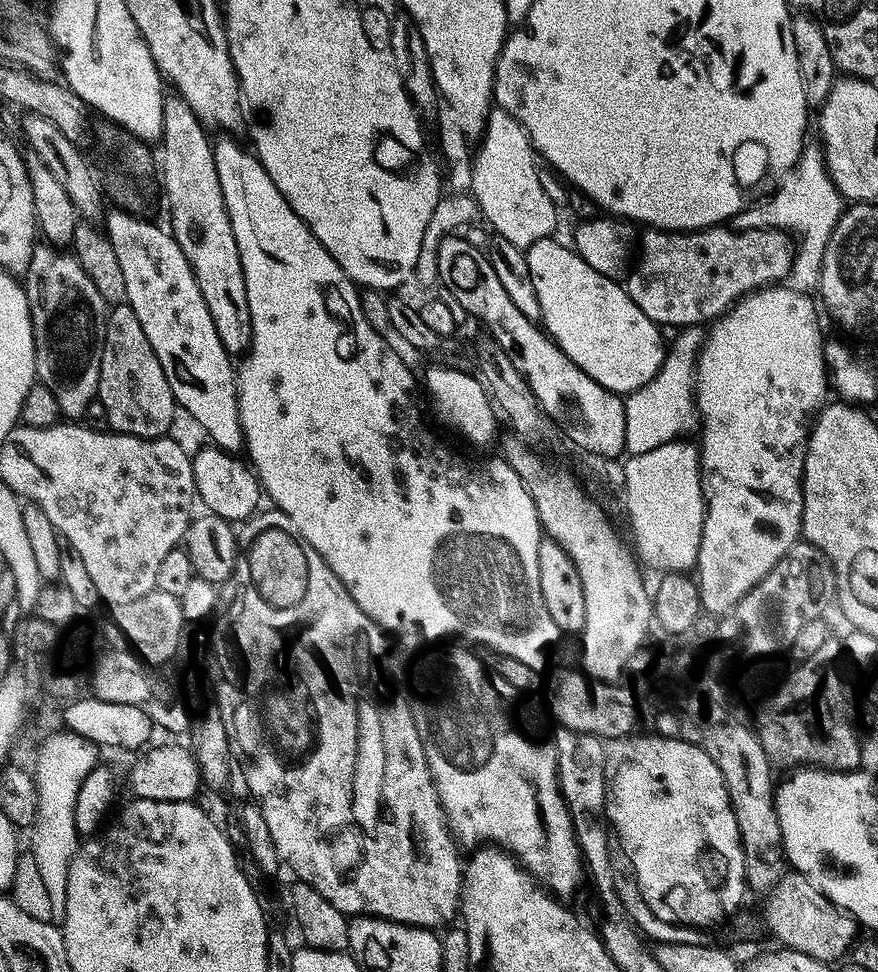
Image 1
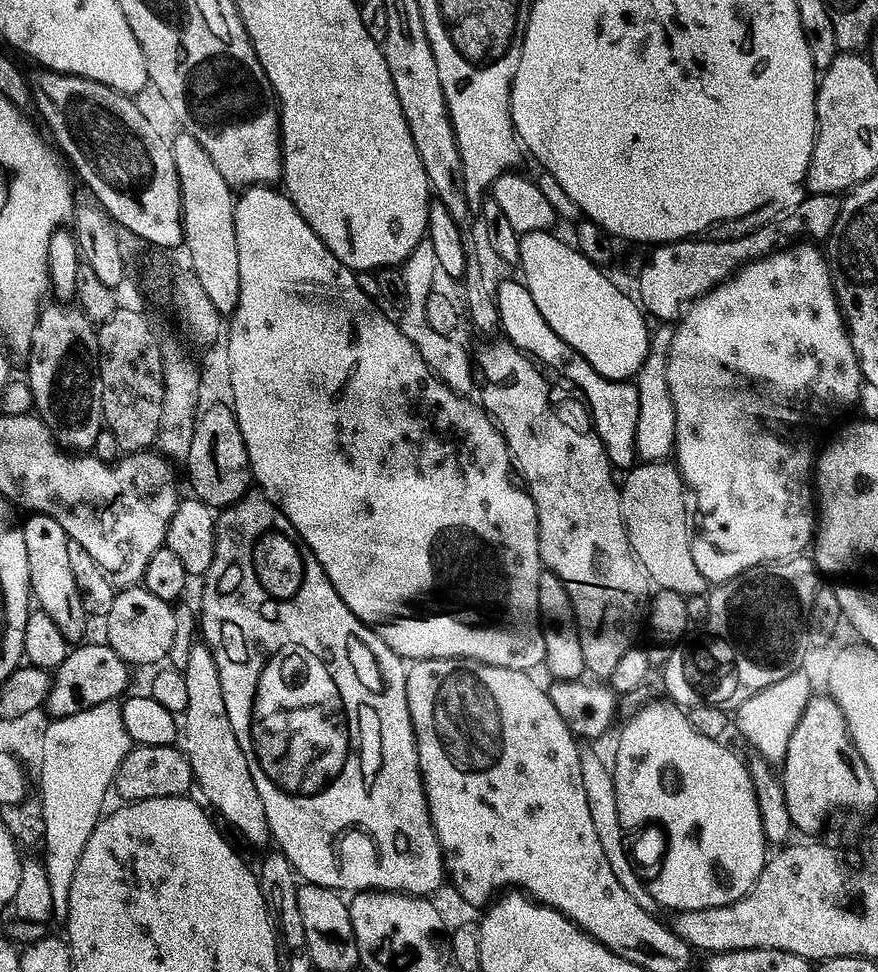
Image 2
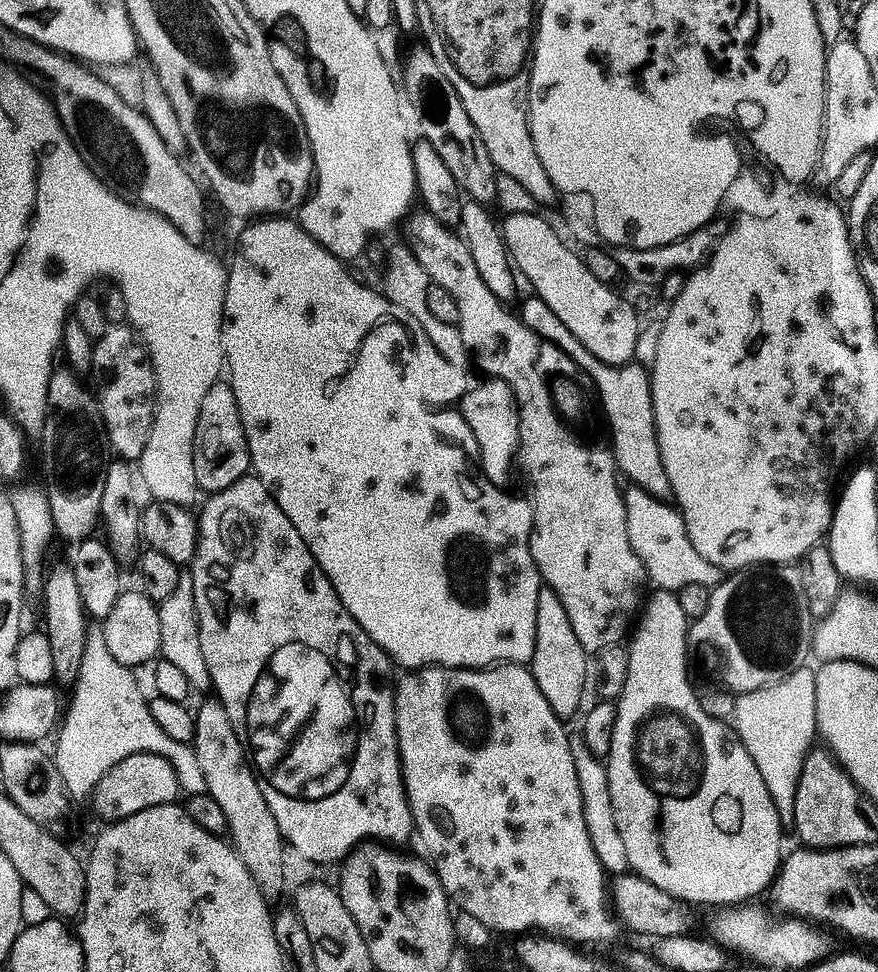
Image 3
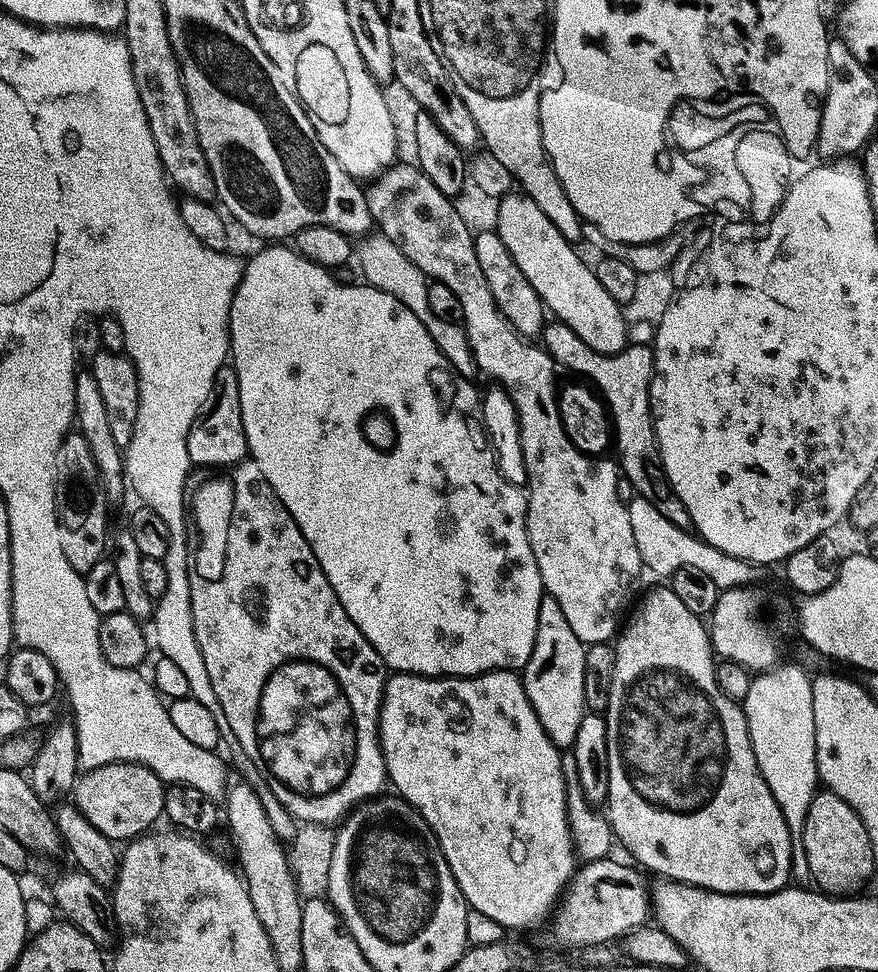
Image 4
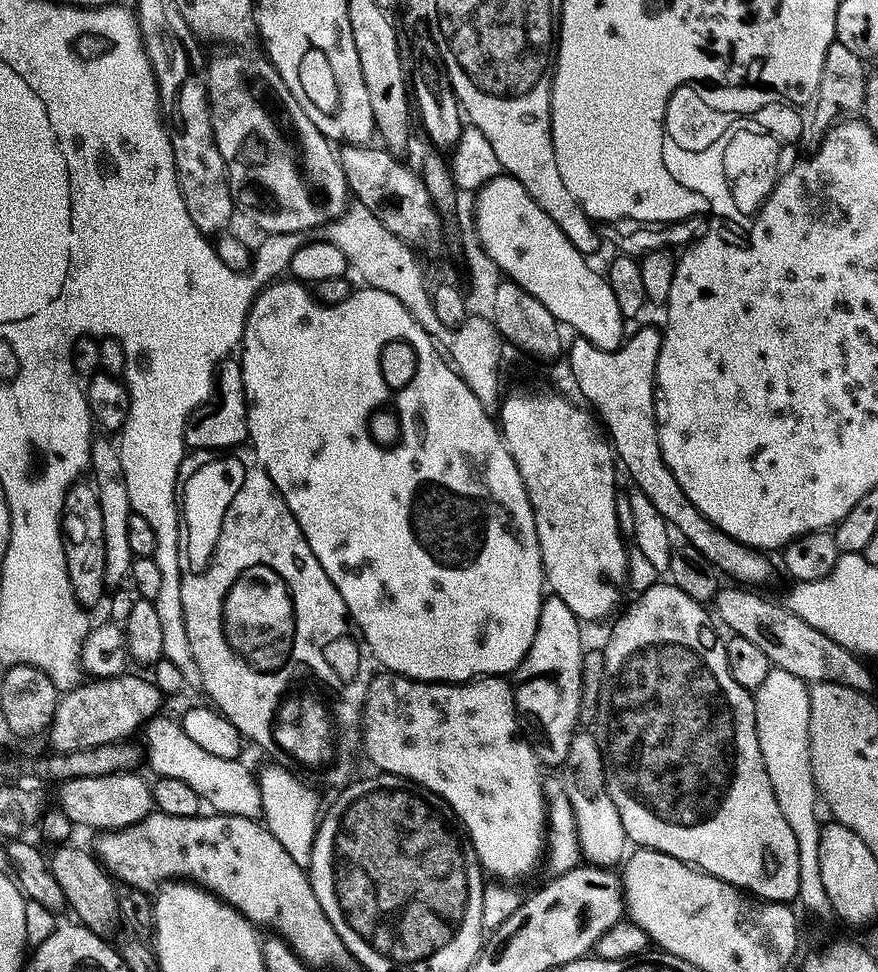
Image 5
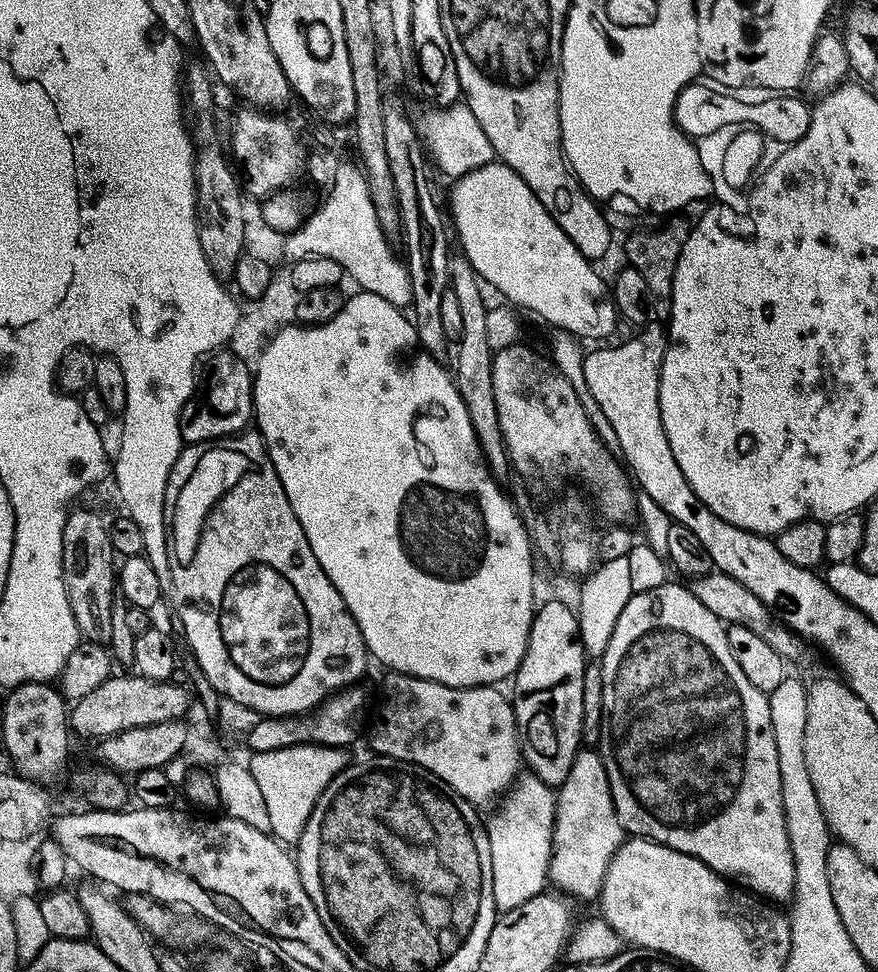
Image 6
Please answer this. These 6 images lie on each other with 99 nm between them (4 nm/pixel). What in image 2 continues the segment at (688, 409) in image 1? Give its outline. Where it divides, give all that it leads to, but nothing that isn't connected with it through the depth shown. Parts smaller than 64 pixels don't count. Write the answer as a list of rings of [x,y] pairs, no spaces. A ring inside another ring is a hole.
[[[670,324],[656,327],[649,343],[648,358],[636,377],[640,400],[640,413],[636,419],[636,454],[644,462],[667,461],[676,450],[676,402],[668,391],[668,355],[672,350],[675,327]]]

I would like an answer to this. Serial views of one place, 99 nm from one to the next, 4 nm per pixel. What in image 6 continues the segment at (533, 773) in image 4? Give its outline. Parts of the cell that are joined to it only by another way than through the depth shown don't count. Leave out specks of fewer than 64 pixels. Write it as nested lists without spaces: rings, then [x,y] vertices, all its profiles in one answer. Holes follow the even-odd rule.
[[[400,672],[388,674],[384,680],[380,713],[376,716],[376,725],[370,728],[375,755],[386,760],[400,760],[404,764],[417,764],[427,772],[433,772],[458,795],[477,806],[499,801],[522,775],[522,737],[516,726],[516,710],[513,701],[507,700],[500,691],[496,686],[451,688],[416,676],[404,676]]]

